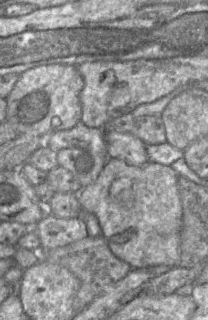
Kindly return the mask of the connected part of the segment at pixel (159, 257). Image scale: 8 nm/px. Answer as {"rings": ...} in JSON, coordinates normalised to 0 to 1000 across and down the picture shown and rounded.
{"rings":[[[519,494],[466,559],[375,603],[394,659],[447,666],[538,791],[639,841],[760,828],[861,834],[875,634],[856,591],[856,544],[822,516],[707,506],[649,519],[567,494]]]}

